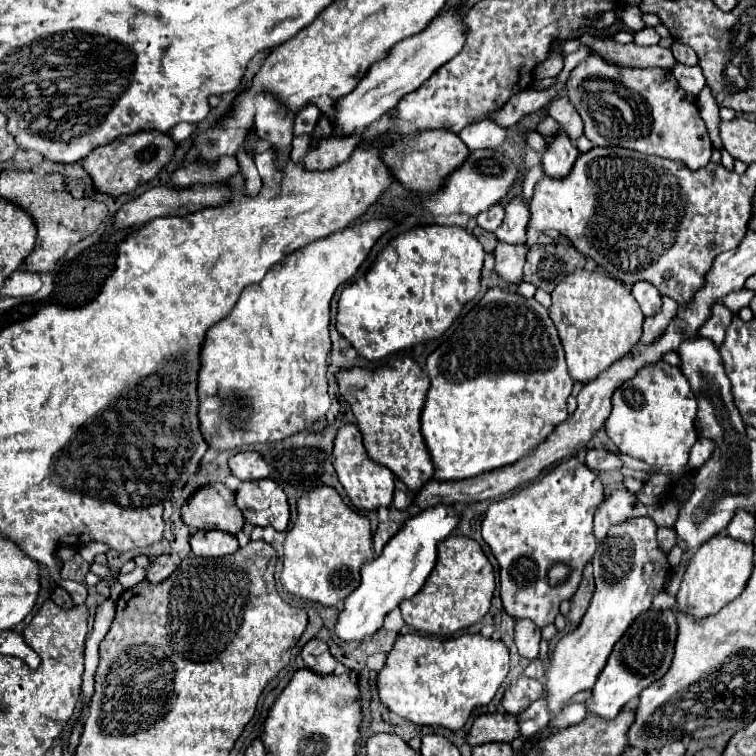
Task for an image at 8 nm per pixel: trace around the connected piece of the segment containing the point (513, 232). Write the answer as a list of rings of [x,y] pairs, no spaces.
[[[514,198],[506,206],[506,218],[502,226],[494,232],[500,242],[506,244],[526,244],[526,228],[528,228],[528,208],[524,206],[522,198]]]

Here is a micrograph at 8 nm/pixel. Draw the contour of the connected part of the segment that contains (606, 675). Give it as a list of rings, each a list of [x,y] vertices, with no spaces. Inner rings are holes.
[[[648,610],[640,614],[640,618],[636,618],[636,622],[626,630],[626,634],[616,642],[604,670],[598,674],[598,680],[592,688],[592,698],[586,700],[586,708],[604,720],[616,718],[620,708],[636,700],[644,688],[648,688],[652,682],[660,680],[668,672],[674,656],[674,644],[676,614],[672,610]]]

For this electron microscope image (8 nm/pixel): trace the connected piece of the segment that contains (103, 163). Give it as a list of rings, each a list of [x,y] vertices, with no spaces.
[[[146,130],[144,134],[128,134],[124,138],[116,138],[114,142],[100,146],[84,158],[84,170],[92,176],[94,186],[100,192],[120,196],[126,192],[134,192],[136,186],[150,182],[174,156],[176,142],[170,134],[156,134],[156,130]]]

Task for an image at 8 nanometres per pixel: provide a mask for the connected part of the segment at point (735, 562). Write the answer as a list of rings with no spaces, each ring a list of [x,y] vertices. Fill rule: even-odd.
[[[714,536],[704,542],[686,566],[680,590],[676,594],[676,604],[672,610],[690,614],[694,620],[716,614],[724,604],[732,602],[746,586],[752,574],[752,546],[730,536]]]

